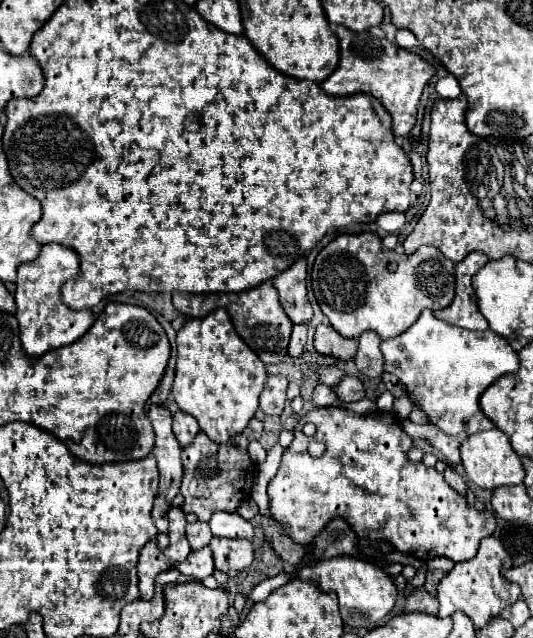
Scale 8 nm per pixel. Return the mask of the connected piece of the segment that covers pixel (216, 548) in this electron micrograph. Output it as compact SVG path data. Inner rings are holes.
M212 537L210 549L214 553L216 569L228 573L230 577L234 577L238 571L246 569L254 559L252 541L248 541L248 539Z

